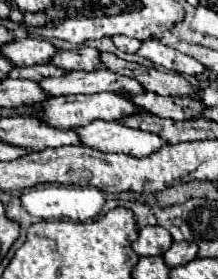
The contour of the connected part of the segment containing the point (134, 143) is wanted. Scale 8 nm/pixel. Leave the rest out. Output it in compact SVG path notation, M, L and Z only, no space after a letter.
M93 121L75 131L79 133L83 145L103 153L125 153L131 157L149 157L151 153L167 145L167 141L157 137L155 133L131 129L121 123L109 123L109 121Z

